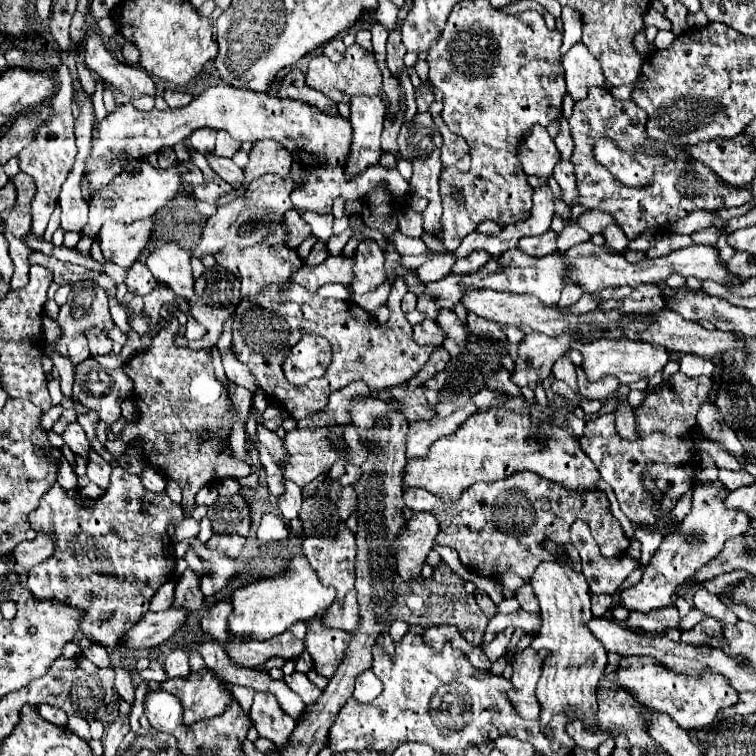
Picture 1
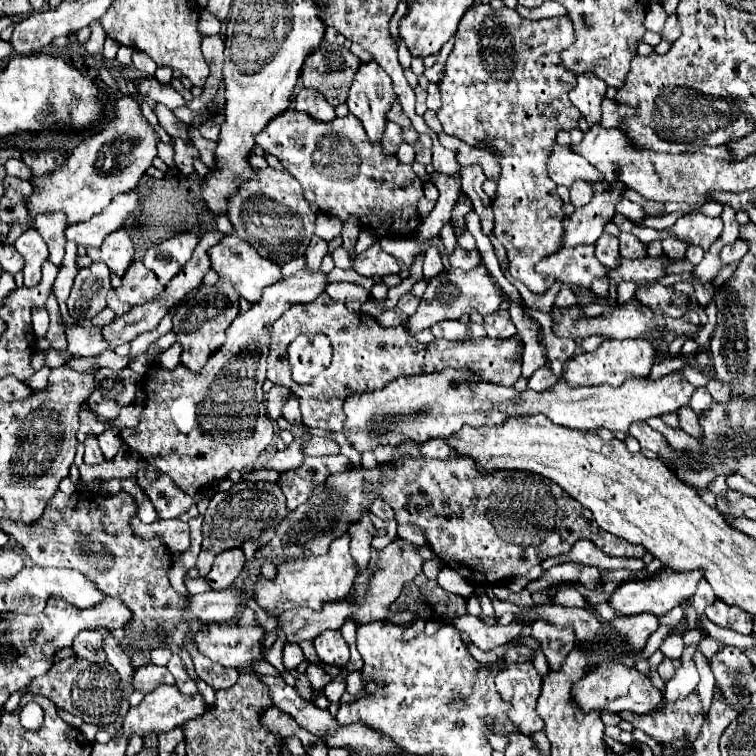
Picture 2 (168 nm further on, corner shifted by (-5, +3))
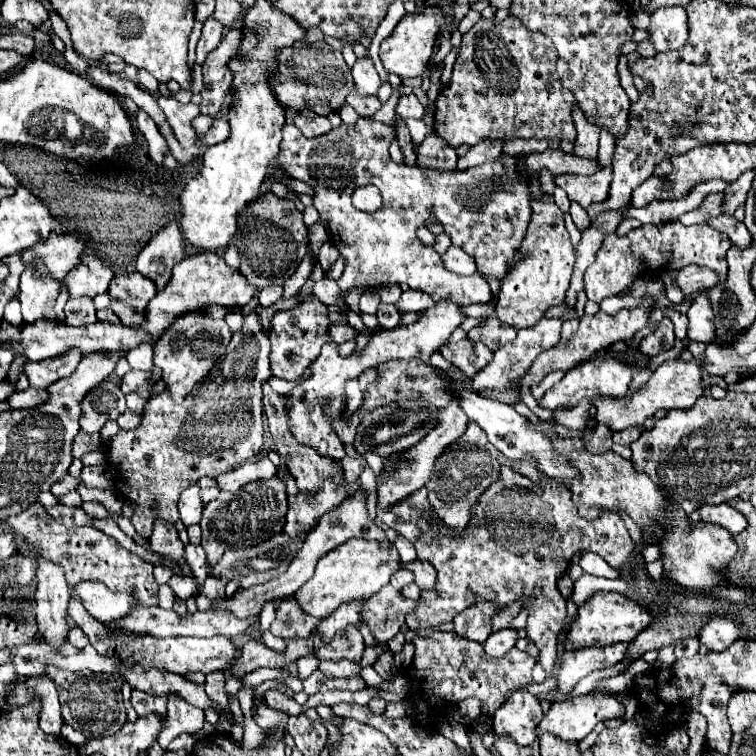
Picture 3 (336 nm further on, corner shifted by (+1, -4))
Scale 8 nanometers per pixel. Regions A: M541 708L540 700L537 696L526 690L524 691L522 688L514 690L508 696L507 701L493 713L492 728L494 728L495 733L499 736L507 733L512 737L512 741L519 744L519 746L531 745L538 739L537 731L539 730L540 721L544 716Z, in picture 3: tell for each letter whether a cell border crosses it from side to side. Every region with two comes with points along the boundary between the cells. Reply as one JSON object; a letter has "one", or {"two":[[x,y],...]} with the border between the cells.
{"A":"one"}

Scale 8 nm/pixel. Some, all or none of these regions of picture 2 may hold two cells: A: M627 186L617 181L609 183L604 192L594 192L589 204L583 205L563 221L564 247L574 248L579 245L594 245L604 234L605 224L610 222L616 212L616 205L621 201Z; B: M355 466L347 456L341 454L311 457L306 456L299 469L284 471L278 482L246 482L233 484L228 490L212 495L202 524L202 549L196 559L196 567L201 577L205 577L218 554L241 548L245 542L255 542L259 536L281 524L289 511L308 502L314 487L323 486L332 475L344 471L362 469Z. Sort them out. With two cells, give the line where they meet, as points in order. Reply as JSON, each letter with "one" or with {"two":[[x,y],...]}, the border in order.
{"A":"one","B":{"two":[[278,482],[286,507],[289,510]]}}

